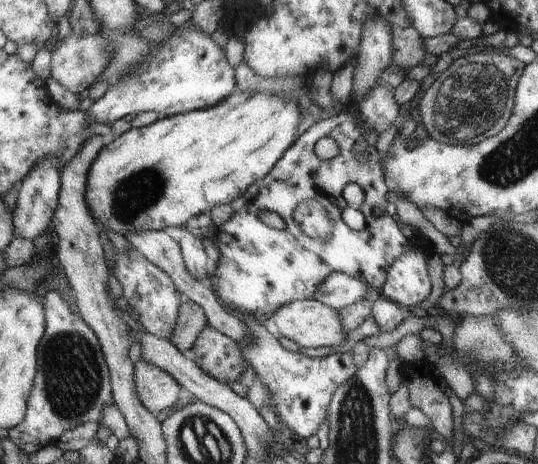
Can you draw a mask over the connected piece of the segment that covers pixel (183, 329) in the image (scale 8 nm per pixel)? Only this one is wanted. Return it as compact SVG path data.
M185 299L183 307L181 307L181 315L179 315L179 327L177 327L177 333L171 337L171 341L187 355L197 339L201 337L201 333L209 327L209 317L207 317L207 311L191 301L191 299Z

